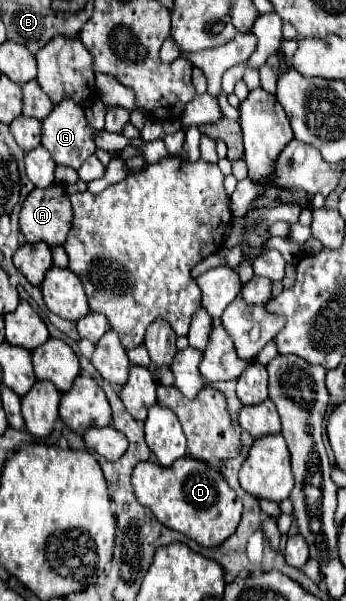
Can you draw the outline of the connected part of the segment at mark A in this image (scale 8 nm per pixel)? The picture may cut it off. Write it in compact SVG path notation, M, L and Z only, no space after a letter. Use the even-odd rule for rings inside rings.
M60 184L34 188L20 210L20 232L26 242L46 242L48 246L64 244L72 224L68 190Z

